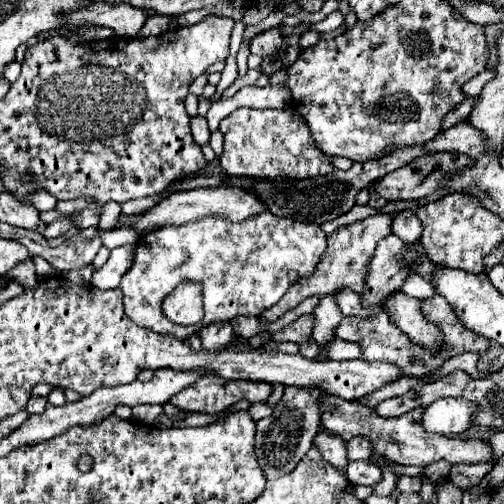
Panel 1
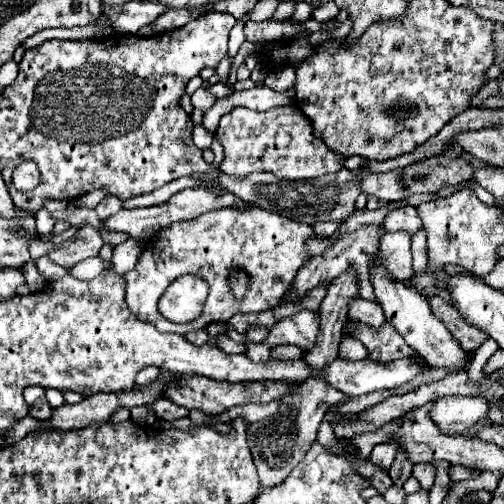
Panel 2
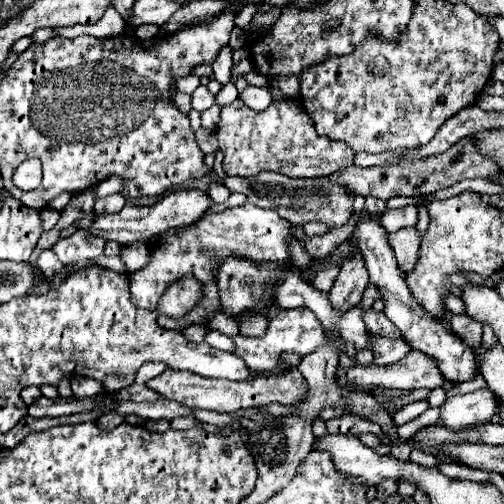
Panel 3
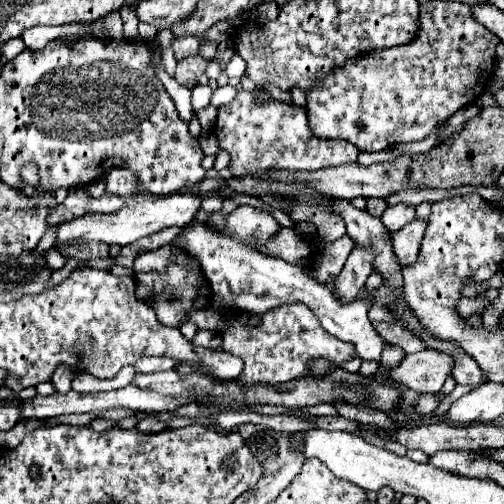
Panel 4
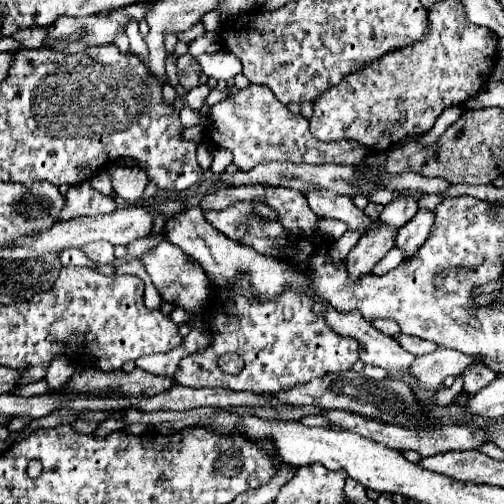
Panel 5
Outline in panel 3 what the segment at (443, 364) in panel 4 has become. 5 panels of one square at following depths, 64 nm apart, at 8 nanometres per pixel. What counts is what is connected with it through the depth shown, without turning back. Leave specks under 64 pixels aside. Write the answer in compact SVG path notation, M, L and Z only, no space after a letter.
M412 350L404 360L390 366L362 366L354 364L352 368L338 366L336 380L352 380L356 390L360 388L398 388L398 390L414 390L414 388L438 388L444 382L444 376L436 368L426 354Z

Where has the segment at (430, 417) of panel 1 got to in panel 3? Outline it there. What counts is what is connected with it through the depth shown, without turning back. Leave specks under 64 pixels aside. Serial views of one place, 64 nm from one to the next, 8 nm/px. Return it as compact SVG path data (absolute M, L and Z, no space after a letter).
M482 388L470 394L446 398L440 406L440 422L450 430L464 430L490 422L496 414L498 402L490 388Z

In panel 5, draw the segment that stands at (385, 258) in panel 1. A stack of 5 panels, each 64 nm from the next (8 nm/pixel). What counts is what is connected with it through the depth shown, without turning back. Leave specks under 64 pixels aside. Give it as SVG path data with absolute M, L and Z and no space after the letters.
M418 210L418 214L396 232L396 248L404 252L404 260L412 258L418 248L428 238L434 224L434 212L430 210Z

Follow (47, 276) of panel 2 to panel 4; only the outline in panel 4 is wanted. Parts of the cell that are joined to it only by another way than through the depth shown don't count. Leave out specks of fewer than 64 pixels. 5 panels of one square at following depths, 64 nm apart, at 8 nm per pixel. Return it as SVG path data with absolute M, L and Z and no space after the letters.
M54 248L44 254L44 260L46 260L46 266L48 266L50 270L60 270L60 268L66 264L66 258L64 258L58 250L54 250Z

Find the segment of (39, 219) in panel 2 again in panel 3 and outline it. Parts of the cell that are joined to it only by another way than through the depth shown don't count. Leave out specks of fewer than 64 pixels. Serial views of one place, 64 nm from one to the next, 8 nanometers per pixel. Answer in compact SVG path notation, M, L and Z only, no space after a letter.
M44 208L40 212L40 220L42 220L42 228L44 230L52 230L56 226L56 222L60 220L60 212L56 212L52 208Z

